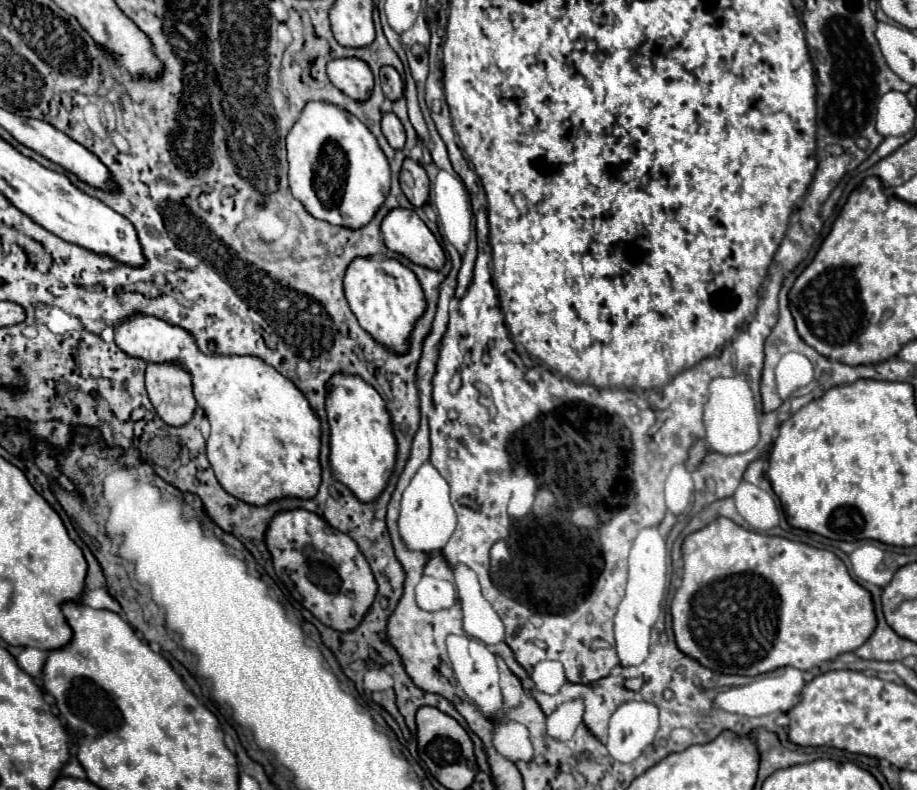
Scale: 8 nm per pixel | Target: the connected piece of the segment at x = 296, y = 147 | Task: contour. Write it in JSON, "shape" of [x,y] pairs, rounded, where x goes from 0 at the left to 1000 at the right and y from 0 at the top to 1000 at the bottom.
{"shape":[[[335,129],[313,170],[315,238],[348,278],[394,289],[418,258],[426,238],[426,218],[405,165],[378,139],[357,129]]]}

